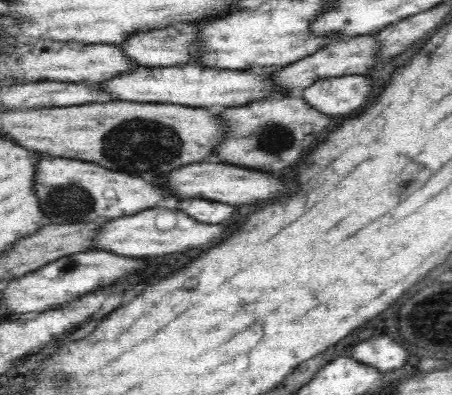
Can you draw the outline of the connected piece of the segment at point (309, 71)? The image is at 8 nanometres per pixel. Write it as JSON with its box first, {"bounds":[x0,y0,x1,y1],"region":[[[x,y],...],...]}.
{"bounds":[271,34,379,94],"region":[[[372,34],[359,35],[356,37],[343,38],[327,44],[322,49],[317,50],[315,54],[302,58],[293,64],[276,68],[271,71],[273,77],[273,85],[281,87],[285,94],[293,92],[295,88],[304,90],[317,80],[323,78],[331,78],[337,76],[347,76],[353,74],[366,75],[377,60],[377,52],[379,52],[379,41]]]}

